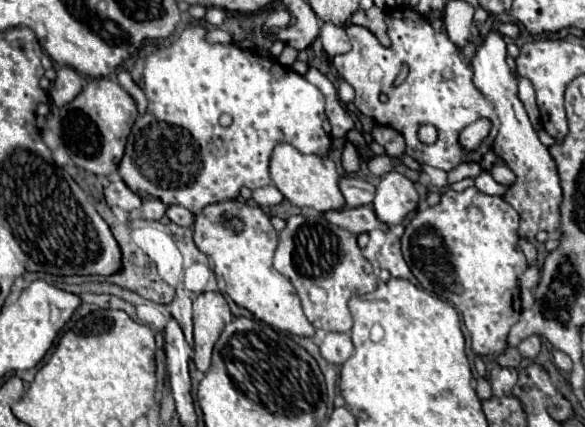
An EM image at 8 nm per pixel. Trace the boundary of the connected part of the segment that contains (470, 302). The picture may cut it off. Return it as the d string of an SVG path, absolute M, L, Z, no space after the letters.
M476 187L460 193L444 189L440 203L414 213L402 235L402 253L426 291L456 305L472 335L472 351L478 355L500 355L506 337L522 311L518 277L528 261L516 249L520 215L502 197L486 195Z

